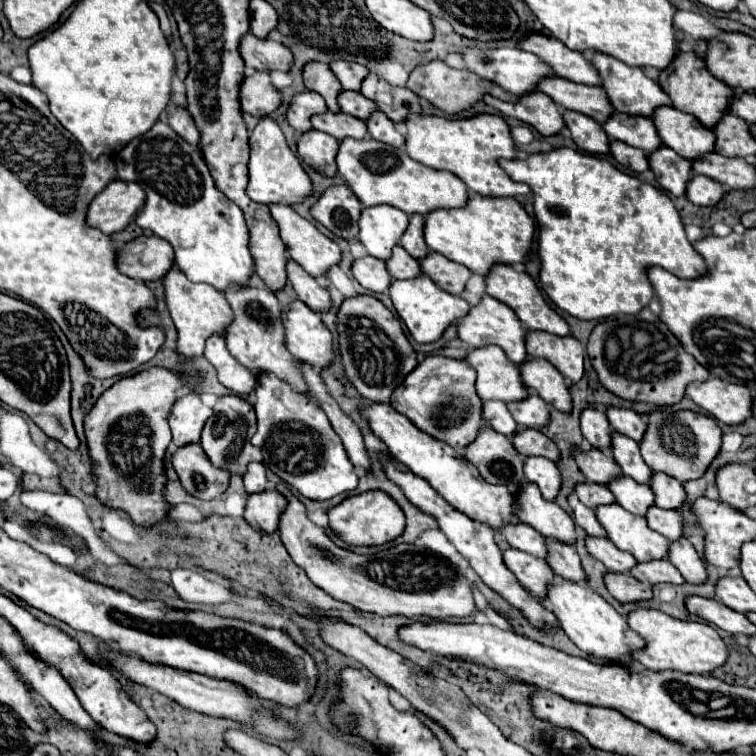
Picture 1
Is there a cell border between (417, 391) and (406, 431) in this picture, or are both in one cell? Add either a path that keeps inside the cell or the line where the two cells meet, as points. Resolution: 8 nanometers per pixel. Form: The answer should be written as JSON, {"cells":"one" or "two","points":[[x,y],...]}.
{"cells":"two","points":[[389,404],[395,411],[405,415],[415,427],[424,431],[427,435],[439,437],[447,445],[456,448],[456,450],[463,451]]}

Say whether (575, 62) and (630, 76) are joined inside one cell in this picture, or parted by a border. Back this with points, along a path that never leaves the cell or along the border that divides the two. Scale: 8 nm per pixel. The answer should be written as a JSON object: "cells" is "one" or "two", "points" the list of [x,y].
{"cells":"two","points":[[585,53],[586,58],[589,60],[589,63],[593,65],[594,70],[598,73],[599,85]]}

